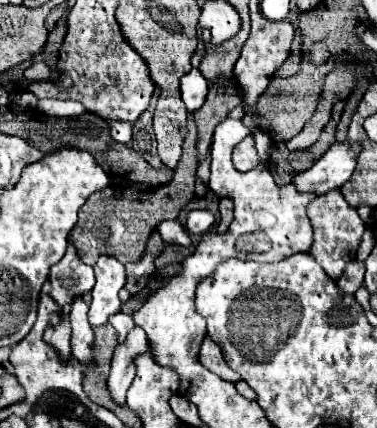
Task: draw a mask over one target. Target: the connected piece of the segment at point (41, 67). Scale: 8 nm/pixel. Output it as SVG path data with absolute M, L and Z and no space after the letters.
M34 62L30 68L26 68L24 70L24 78L28 78L28 80L46 80L46 78L50 78L50 70L48 70L48 66L46 64L42 64L42 62Z

